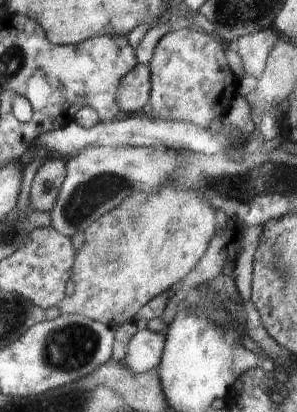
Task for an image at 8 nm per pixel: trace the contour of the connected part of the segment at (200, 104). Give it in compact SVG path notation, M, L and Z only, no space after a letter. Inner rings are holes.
M194 27L183 28L165 34L156 45L150 62L151 116L167 121L189 122L202 128L218 117L225 117L230 102L238 95L237 78L227 65L224 43L211 31L203 32Z

